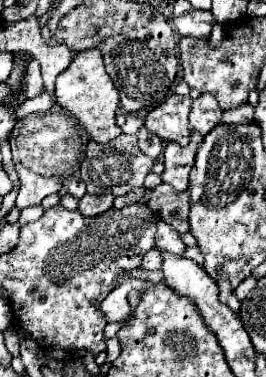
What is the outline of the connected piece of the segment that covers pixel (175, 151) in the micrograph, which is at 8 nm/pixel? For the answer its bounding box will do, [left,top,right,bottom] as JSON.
[162,131,202,191]

